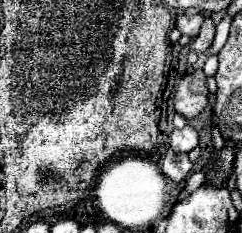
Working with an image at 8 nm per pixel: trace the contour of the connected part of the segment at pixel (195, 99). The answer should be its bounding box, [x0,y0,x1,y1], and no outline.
[174,70,208,118]

